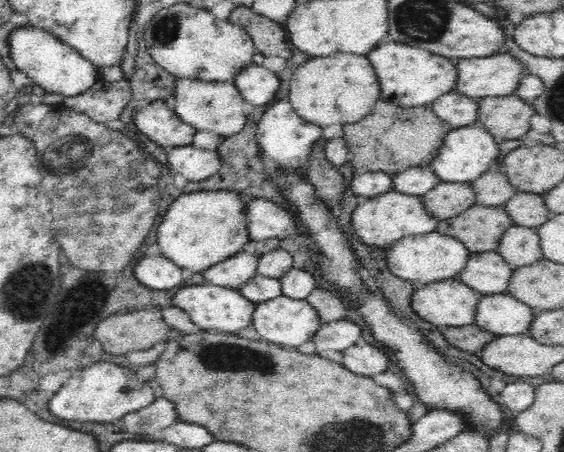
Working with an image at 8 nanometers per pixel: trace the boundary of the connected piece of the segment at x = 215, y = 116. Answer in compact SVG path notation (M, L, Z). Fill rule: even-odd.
M176 78L173 87L174 113L198 131L212 131L224 137L238 133L246 123L248 109L233 80L204 81Z

